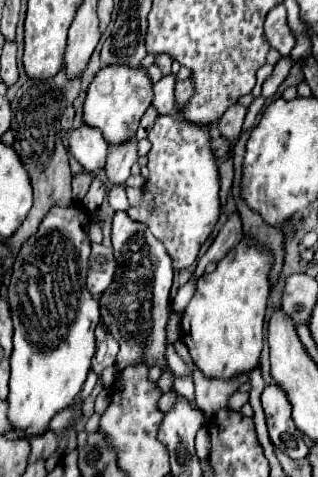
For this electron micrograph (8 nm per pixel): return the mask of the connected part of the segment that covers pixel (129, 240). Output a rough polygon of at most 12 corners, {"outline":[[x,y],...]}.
{"outline":[[115,212],[119,262],[101,320],[115,366],[165,362],[171,258],[145,224]]}

